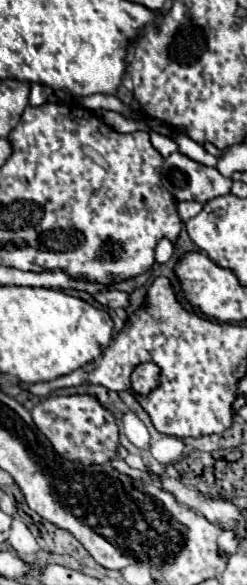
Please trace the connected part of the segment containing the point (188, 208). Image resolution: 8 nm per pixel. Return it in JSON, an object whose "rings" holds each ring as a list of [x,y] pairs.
{"rings":[[[181,201],[176,202],[176,210],[178,210],[178,214],[180,214],[180,218],[186,222],[186,220],[190,220],[190,218],[194,218],[200,210],[202,210],[202,204],[200,202],[195,201]]]}

